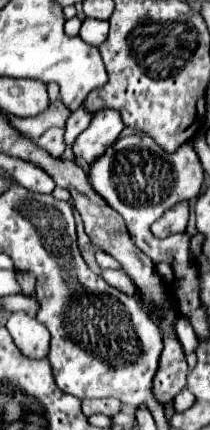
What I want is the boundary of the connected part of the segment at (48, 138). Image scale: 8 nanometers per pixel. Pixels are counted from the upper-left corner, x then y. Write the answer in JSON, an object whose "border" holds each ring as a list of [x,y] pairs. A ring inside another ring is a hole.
{"border":[[[52,128],[52,130],[46,130],[38,140],[36,144],[42,148],[42,150],[48,150],[48,154],[52,154],[54,158],[60,158],[62,152],[64,152],[64,128]]]}

